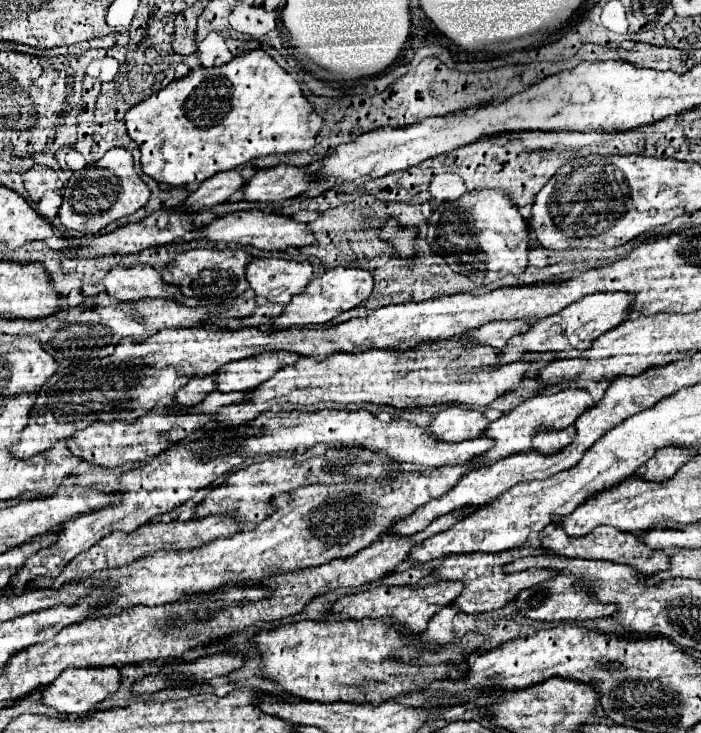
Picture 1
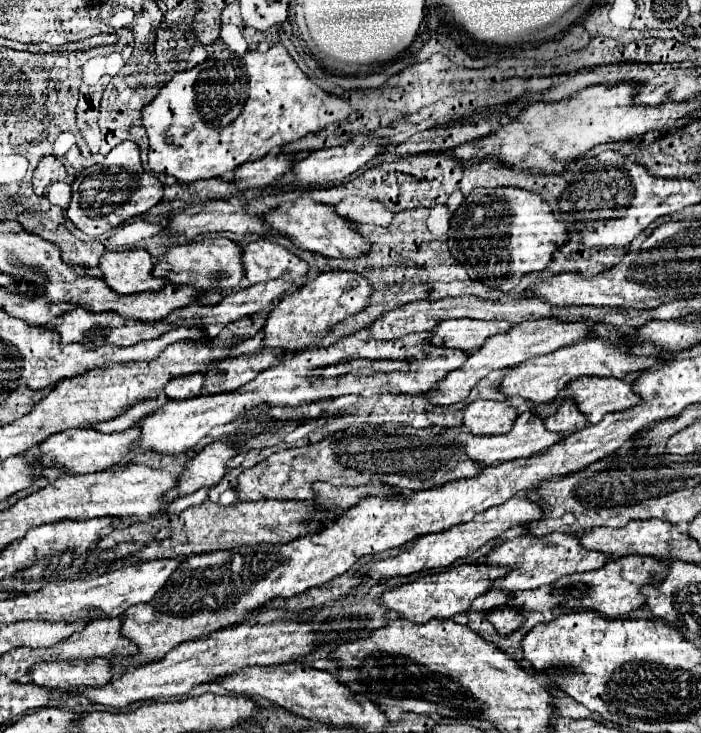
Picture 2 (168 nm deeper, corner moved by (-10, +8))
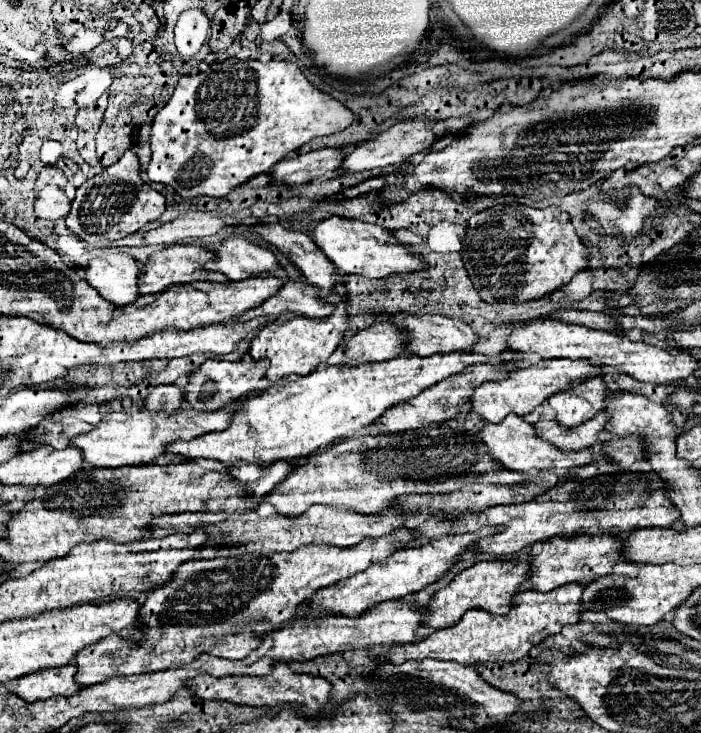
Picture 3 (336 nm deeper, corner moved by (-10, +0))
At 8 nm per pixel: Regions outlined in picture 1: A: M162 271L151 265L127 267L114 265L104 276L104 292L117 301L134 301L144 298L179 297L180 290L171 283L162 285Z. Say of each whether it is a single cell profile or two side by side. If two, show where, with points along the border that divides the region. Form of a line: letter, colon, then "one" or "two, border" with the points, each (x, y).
A: one

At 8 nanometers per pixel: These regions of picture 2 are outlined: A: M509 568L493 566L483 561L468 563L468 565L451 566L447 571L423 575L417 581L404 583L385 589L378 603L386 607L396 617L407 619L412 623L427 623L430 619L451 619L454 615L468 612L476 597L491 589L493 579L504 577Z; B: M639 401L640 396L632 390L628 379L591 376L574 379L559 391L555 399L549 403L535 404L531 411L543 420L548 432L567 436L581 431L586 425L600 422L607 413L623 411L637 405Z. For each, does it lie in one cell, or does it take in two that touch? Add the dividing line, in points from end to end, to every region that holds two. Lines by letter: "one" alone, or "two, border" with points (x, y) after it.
A: one
B: two, border (543, 420), (556, 410), (565, 398), (569, 398), (588, 424)

